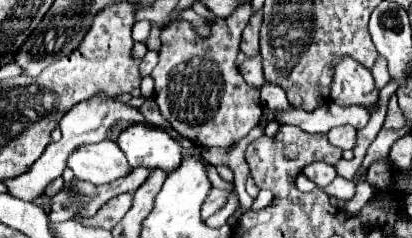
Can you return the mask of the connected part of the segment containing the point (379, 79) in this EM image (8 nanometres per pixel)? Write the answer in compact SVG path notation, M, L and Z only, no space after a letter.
M379 56L377 60L379 60L379 62L375 62L375 68L371 70L371 74L373 74L375 86L381 90L383 86L389 84L389 72L387 72L387 62L385 62L381 56Z

